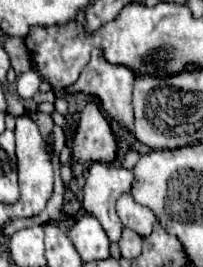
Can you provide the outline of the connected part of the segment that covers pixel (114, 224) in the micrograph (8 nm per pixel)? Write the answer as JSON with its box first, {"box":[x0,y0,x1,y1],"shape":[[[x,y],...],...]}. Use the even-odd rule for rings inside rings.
{"box":[82,163,134,243],"shape":[[[100,163],[92,165],[86,177],[82,205],[90,215],[94,215],[102,223],[112,243],[120,241],[120,235],[124,229],[122,221],[114,211],[114,203],[122,193],[130,191],[132,181],[134,181],[134,171],[100,165]]]}

